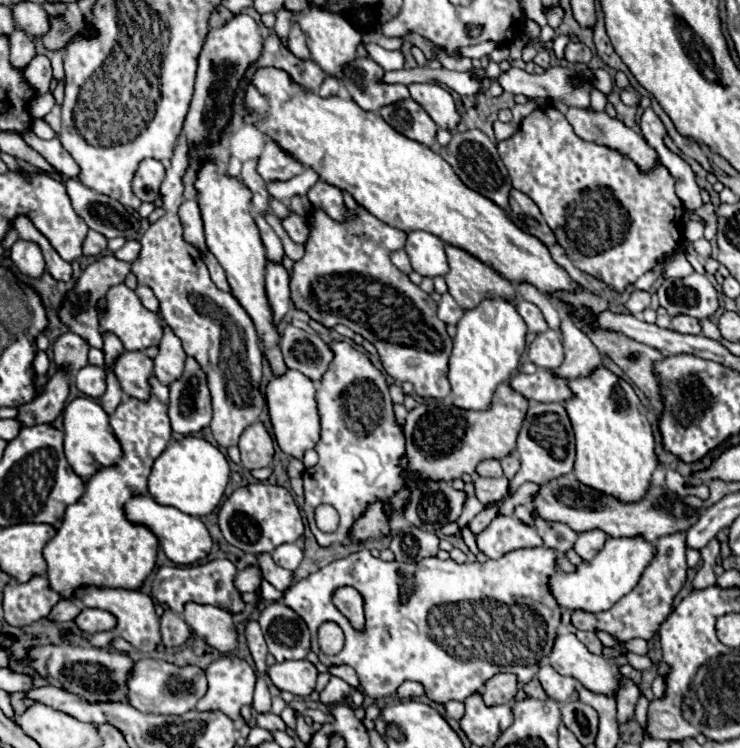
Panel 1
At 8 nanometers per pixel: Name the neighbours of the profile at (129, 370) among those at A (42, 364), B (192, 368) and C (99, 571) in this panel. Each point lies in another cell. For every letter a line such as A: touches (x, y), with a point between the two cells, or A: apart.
A: apart
B: apart
C: touches (149, 392)

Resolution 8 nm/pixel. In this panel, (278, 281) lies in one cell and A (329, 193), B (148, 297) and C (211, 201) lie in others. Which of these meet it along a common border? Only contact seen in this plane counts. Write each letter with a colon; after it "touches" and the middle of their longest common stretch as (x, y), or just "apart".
A: apart
B: apart
C: touches (267, 295)

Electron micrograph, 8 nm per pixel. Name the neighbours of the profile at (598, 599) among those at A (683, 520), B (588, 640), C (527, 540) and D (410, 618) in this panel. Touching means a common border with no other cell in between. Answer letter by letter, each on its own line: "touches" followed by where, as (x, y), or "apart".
A: touches (633, 536)
B: apart
C: apart
D: touches (552, 593)

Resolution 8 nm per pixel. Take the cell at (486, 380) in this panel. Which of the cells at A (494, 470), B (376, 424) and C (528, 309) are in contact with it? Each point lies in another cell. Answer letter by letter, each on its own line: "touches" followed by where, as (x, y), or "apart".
A: apart
B: apart
C: touches (523, 320)

